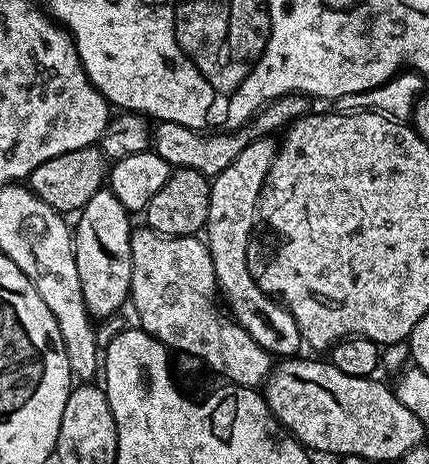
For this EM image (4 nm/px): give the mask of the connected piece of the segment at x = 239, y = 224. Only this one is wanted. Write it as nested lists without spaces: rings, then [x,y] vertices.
[[[274,138],[254,139],[245,145],[245,149],[241,149],[237,161],[233,161],[229,169],[210,180],[211,204],[205,242],[213,257],[216,286],[233,311],[232,318],[253,337],[257,345],[261,345],[273,357],[284,359],[296,356],[300,352],[298,350],[302,349],[300,330],[286,307],[260,289],[253,276],[253,267],[247,264],[247,242],[257,224],[259,194],[276,150]]]

